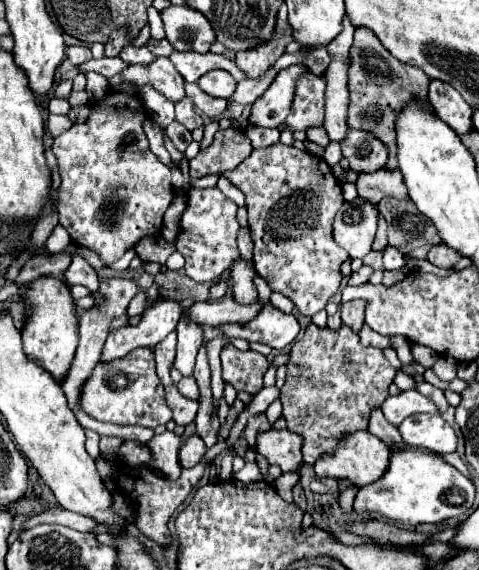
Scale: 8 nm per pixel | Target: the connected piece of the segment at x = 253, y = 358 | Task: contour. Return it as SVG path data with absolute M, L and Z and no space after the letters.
M225 346L221 352L223 380L233 384L235 390L257 394L263 388L263 374L269 364L267 358L257 352L241 352L235 346Z

